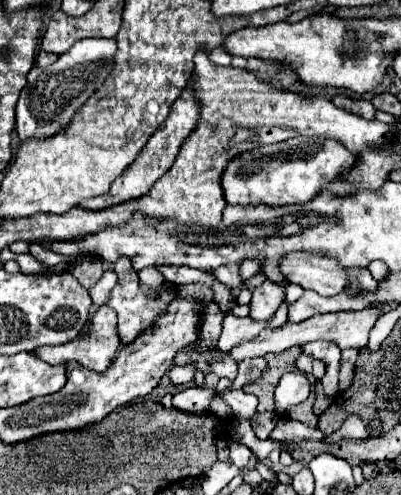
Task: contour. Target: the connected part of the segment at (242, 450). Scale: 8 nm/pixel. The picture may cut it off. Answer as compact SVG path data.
M233 441L231 445L229 446L230 459L238 468L244 468L248 464L250 456L252 456L251 450L239 441Z

